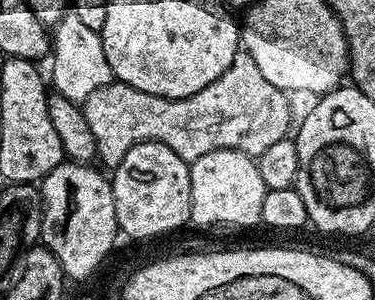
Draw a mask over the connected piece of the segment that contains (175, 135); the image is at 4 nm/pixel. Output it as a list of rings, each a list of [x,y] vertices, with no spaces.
[[[240,52],[209,88],[201,88],[201,92],[188,98],[149,96],[149,92],[112,80],[108,86],[97,88],[81,105],[97,144],[98,161],[114,168],[133,144],[142,142],[165,144],[189,164],[214,150],[240,150],[257,156],[277,140],[288,137],[292,126],[287,98],[284,91],[261,76],[253,56]]]

